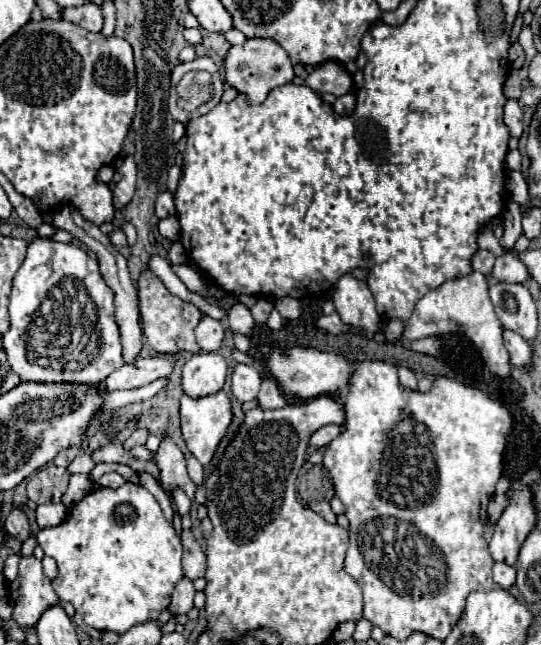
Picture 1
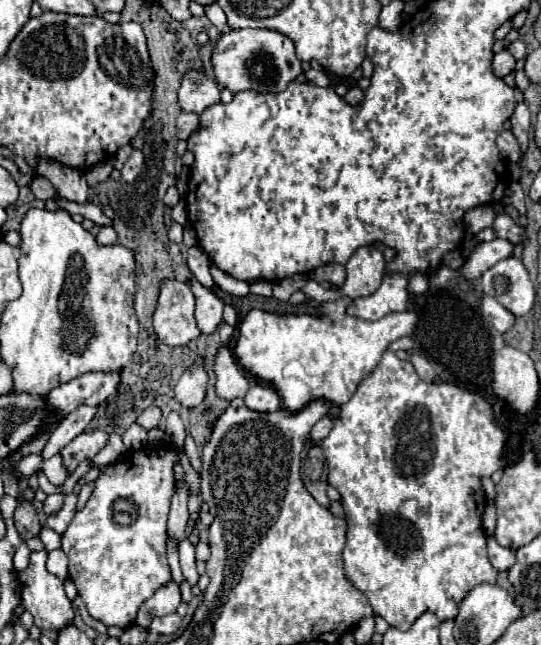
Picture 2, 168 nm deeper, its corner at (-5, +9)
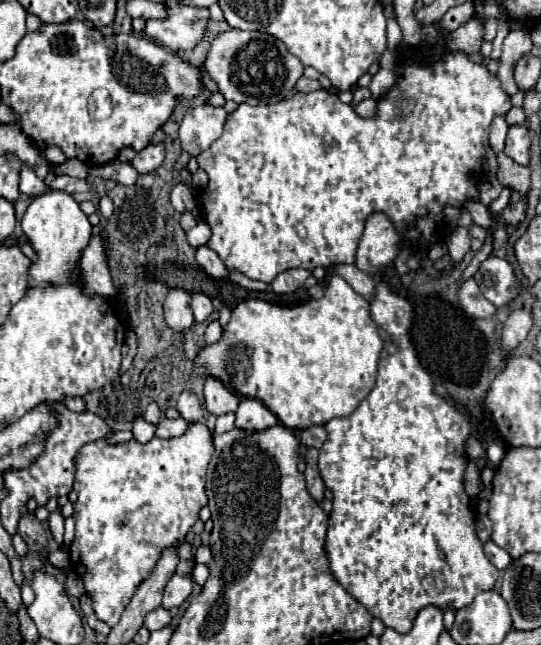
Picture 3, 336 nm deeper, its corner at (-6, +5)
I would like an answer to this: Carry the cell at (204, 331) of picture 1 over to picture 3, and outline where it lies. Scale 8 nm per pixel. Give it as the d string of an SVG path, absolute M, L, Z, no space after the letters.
M193 293L191 295L191 311L193 311L197 323L207 321L209 315L211 315L211 311L213 311L211 299L205 293Z

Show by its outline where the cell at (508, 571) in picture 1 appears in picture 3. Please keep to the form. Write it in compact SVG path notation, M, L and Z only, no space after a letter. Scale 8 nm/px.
M493 541L485 543L485 555L497 569L505 569L511 563L511 555L505 549L501 549L499 545L495 545Z

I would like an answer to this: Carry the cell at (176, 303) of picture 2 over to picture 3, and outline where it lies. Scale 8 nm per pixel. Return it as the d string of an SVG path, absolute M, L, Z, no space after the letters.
M181 287L169 289L163 307L165 307L165 321L171 329L187 331L193 325L195 319L189 307L189 301L191 301L191 295L185 289Z

